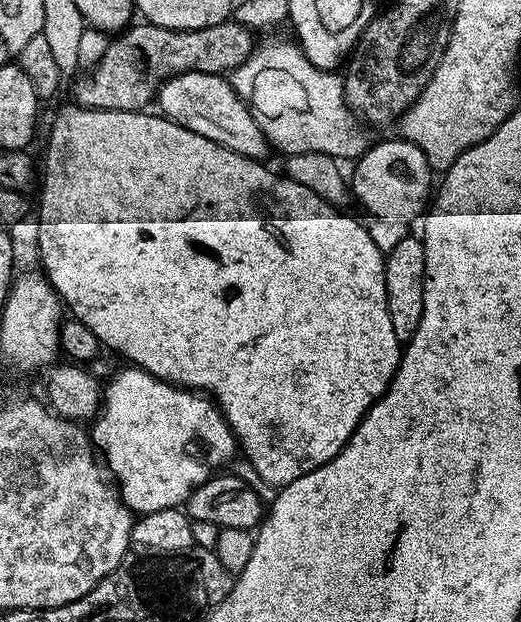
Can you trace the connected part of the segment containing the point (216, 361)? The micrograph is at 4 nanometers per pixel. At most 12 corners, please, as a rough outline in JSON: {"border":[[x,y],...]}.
{"border":[[68,101],[37,251],[273,489],[401,364],[368,226]]}

